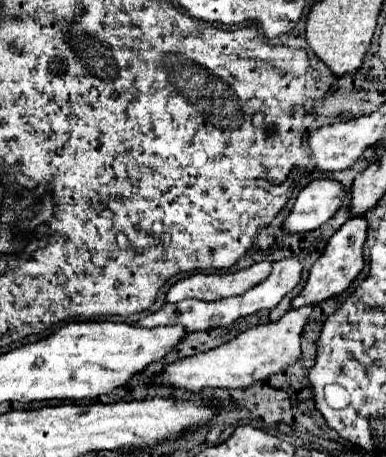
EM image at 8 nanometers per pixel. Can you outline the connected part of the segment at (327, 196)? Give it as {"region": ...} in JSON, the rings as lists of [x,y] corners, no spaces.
{"region":[[[334,178],[312,180],[306,188],[300,190],[282,230],[294,234],[320,228],[338,212],[344,198],[346,192],[338,180]]]}

